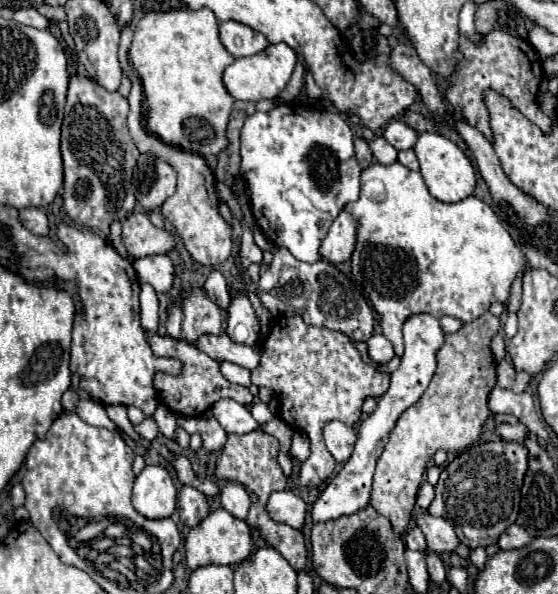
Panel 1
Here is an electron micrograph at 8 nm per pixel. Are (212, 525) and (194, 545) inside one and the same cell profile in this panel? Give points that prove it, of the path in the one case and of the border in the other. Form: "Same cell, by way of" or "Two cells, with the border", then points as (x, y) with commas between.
Same cell, by way of (198, 547)

